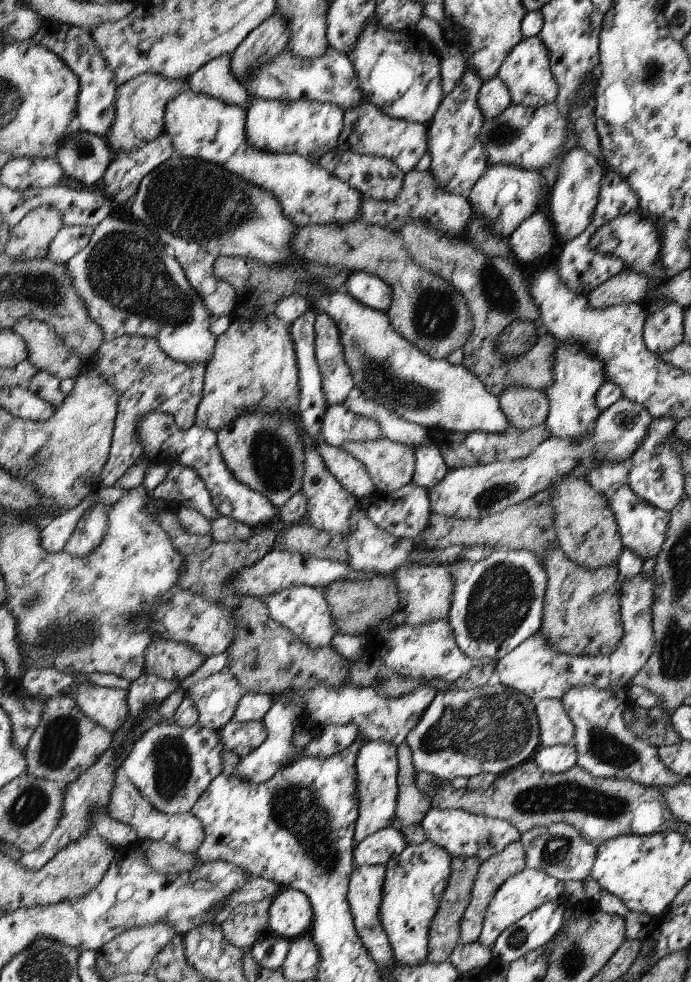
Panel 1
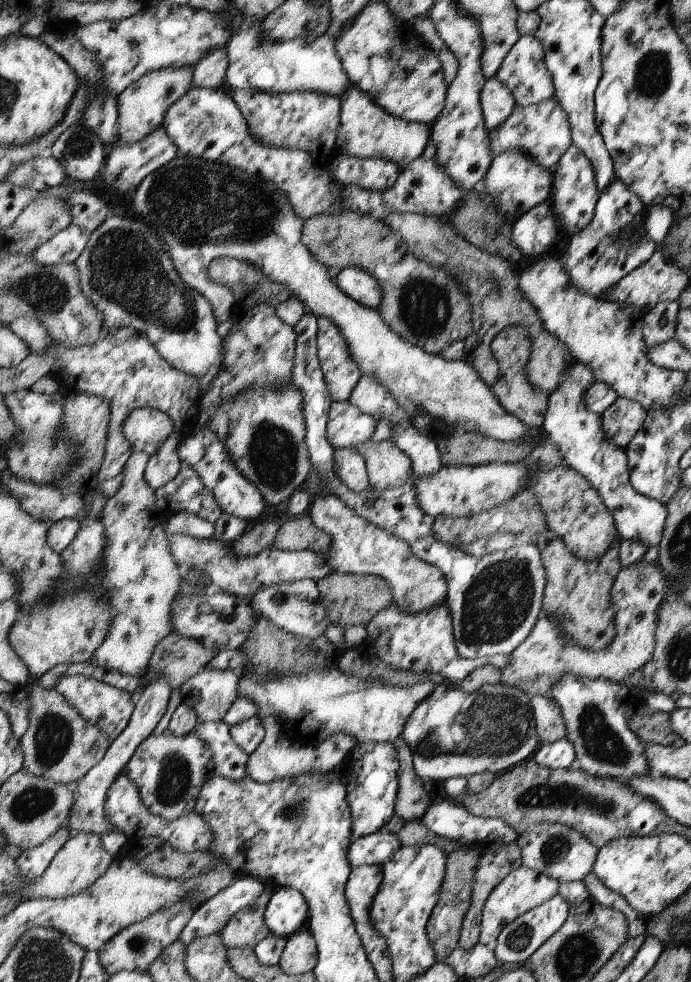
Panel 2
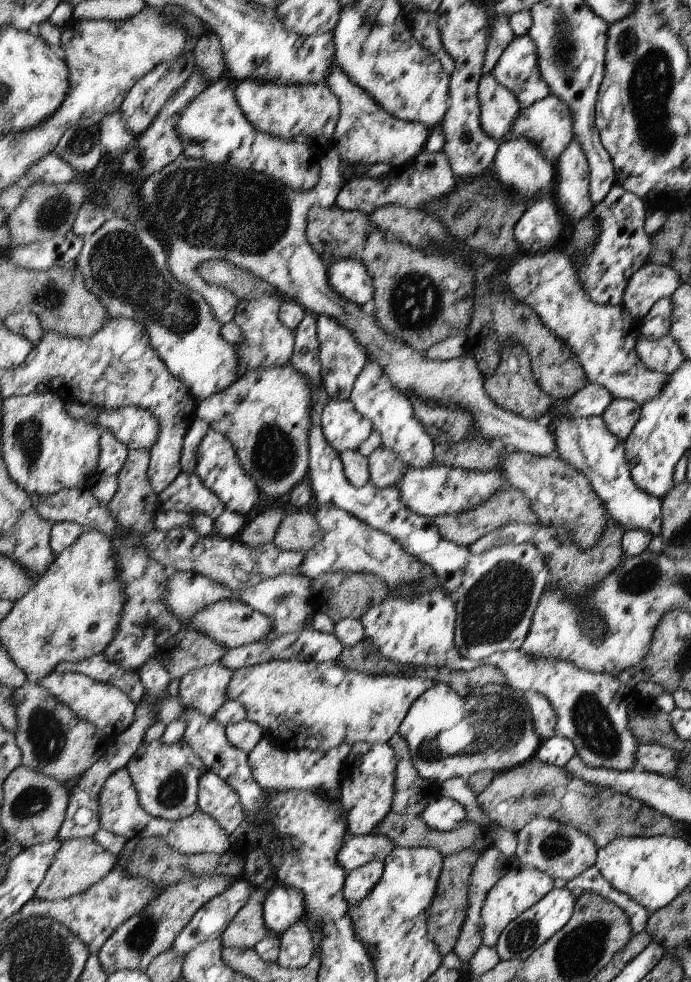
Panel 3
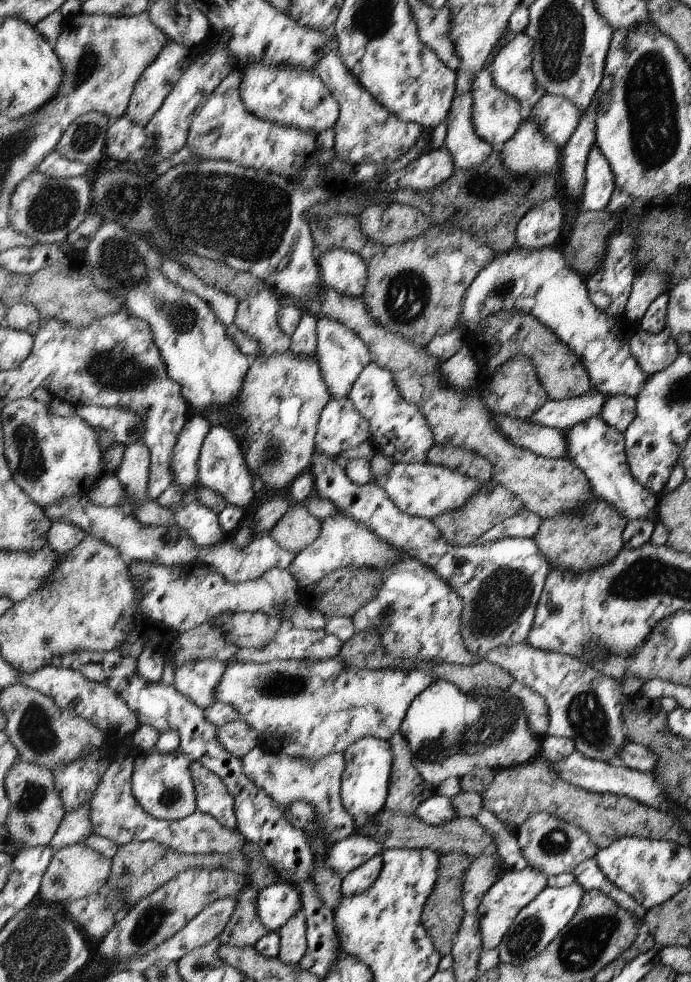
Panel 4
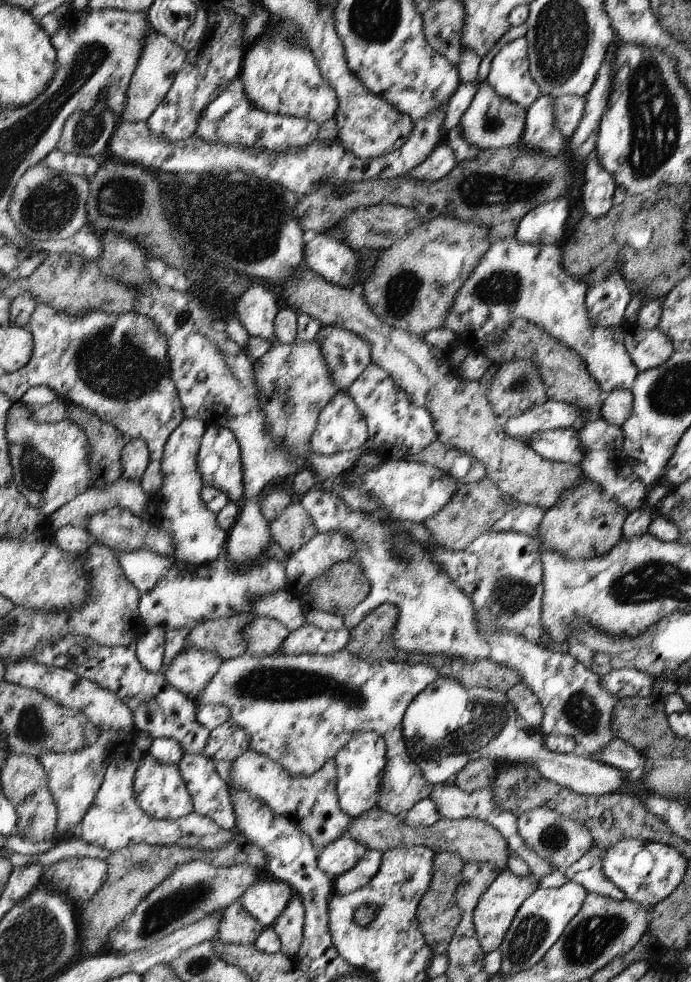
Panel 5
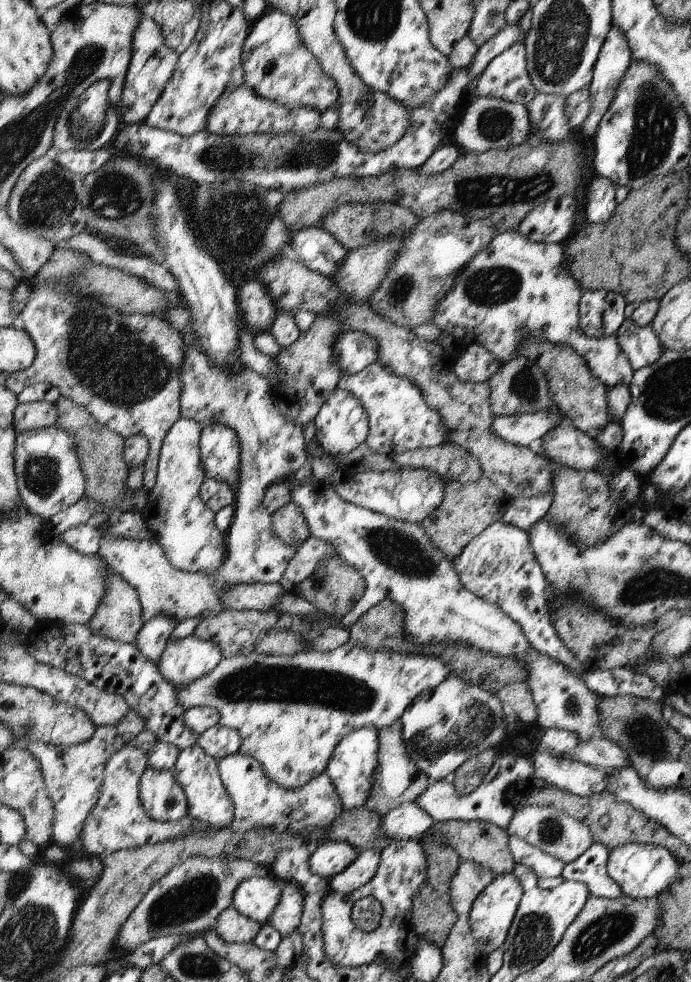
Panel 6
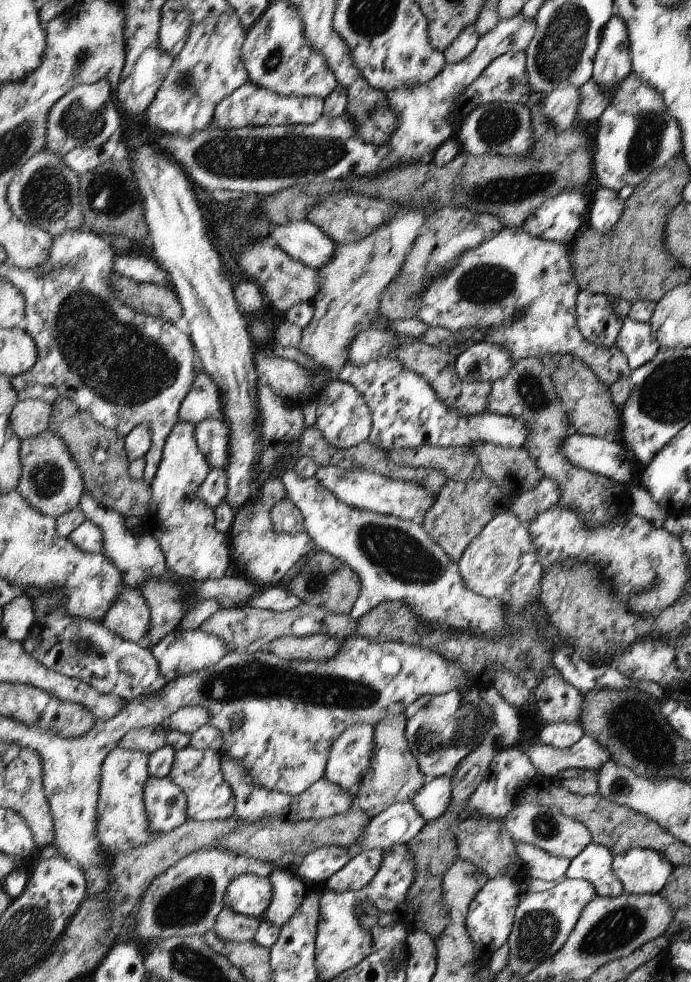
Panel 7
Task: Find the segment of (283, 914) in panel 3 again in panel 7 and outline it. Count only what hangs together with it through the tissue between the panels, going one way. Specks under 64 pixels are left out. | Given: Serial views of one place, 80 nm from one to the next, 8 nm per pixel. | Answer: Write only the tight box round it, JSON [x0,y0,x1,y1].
[225,875,273,920]

